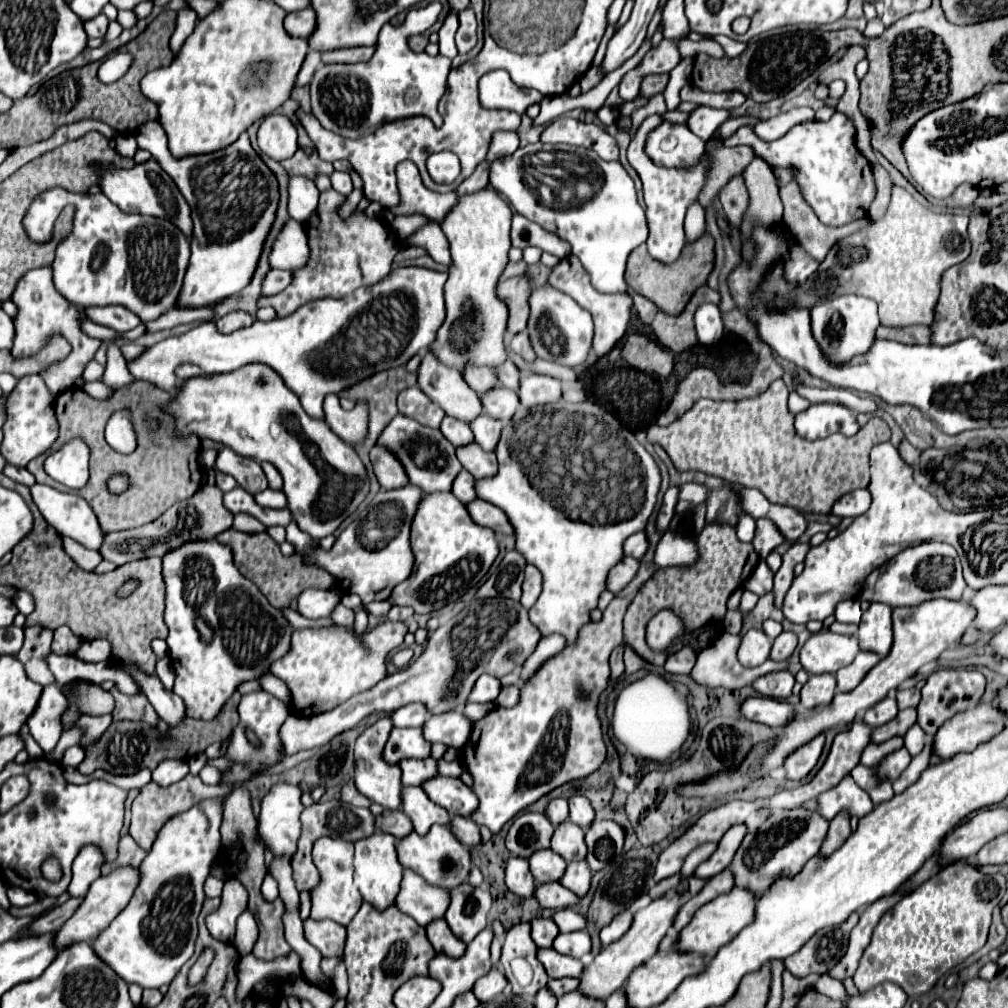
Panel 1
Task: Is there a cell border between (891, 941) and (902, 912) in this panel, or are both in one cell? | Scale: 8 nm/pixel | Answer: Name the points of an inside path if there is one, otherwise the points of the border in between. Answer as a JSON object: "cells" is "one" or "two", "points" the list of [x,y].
{"cells":"one","points":[[896,934],[898,922]]}

